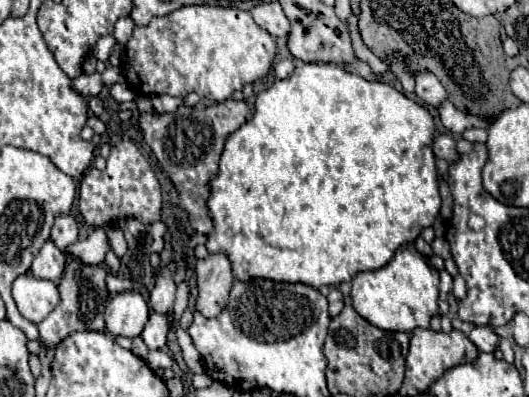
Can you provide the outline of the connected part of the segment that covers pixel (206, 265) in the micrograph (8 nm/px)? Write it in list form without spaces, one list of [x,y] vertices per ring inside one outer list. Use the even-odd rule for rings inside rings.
[[[211,253],[199,259],[197,271],[197,309],[205,317],[215,317],[229,301],[229,291],[233,285],[233,271],[227,253]]]

